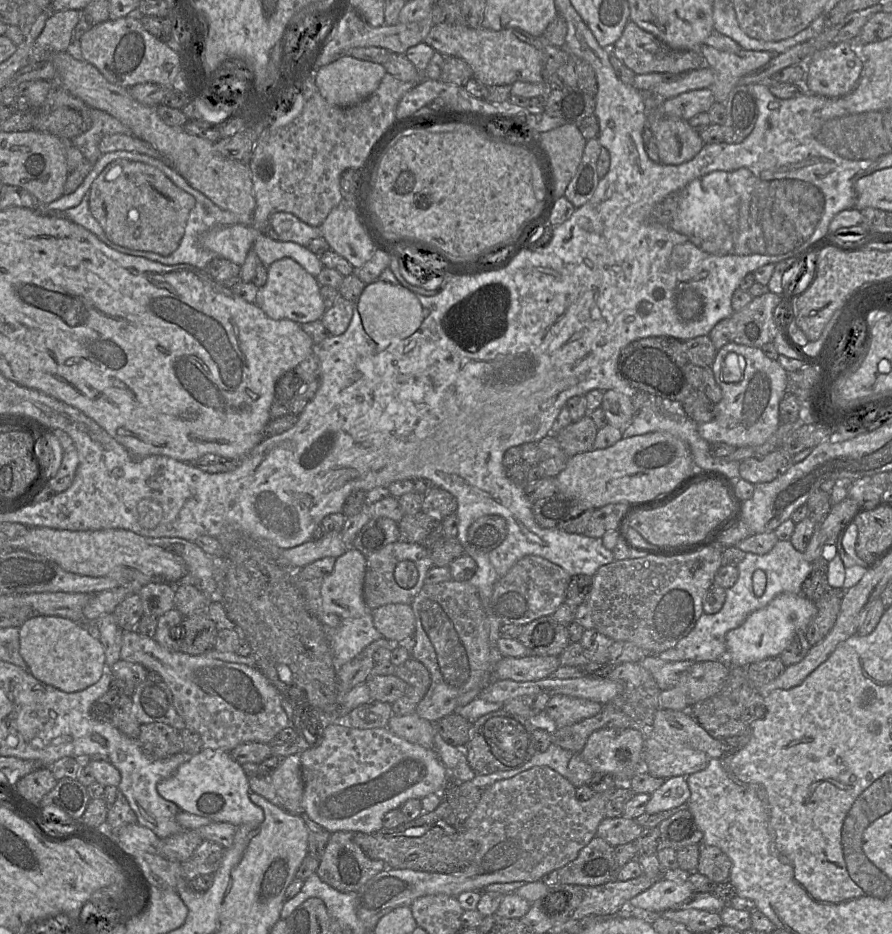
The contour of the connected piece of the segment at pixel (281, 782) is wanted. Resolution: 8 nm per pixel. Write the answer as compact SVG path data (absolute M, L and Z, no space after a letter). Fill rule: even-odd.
M300 754L285 757L268 779L280 799L282 808L291 814L304 816L304 783Z

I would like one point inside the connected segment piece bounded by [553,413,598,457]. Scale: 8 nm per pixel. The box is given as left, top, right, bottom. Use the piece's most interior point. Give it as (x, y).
(578, 437)

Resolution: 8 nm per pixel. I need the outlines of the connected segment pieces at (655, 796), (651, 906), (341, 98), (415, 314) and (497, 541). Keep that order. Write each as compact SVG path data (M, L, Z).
M686 776L668 778L660 788L651 794L645 812L654 814L673 809L686 803L690 795Z
M661 879L629 902L636 908L662 913L681 903L694 892L693 885L688 881Z
M343 56L321 67L315 82L328 103L350 107L368 98L386 73L383 64Z
M379 279L367 285L359 300L358 309L363 328L376 343L378 351L410 337L420 328L424 319L423 307L416 293L401 284L394 285Z
M496 514L485 515L468 529L467 543L471 550L489 553L498 547L507 535L505 519Z

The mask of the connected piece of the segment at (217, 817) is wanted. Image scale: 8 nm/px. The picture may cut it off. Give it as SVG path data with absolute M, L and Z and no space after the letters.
M202 749L181 764L169 778L160 781L156 788L161 797L175 803L180 811L207 818L212 822L230 823L236 827L242 824L258 827L264 820L263 809L249 797L247 775L229 752Z

